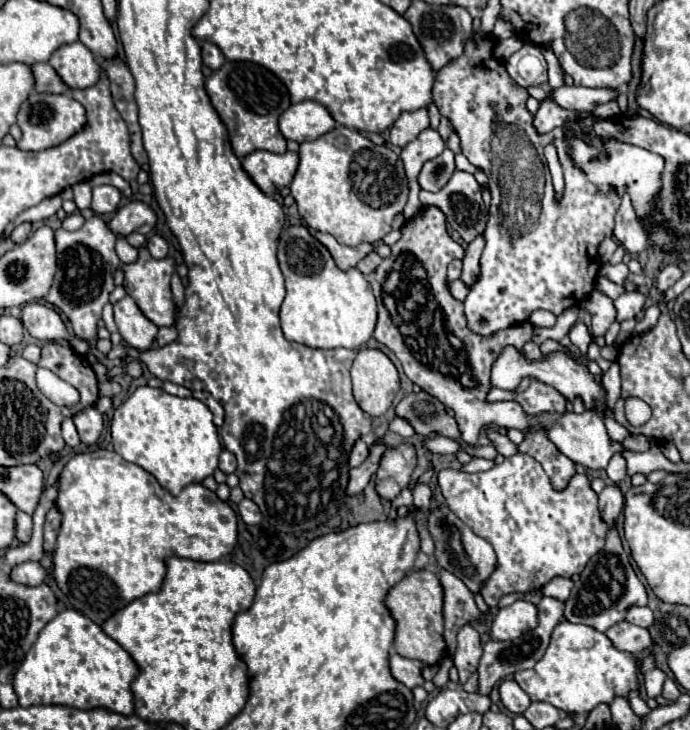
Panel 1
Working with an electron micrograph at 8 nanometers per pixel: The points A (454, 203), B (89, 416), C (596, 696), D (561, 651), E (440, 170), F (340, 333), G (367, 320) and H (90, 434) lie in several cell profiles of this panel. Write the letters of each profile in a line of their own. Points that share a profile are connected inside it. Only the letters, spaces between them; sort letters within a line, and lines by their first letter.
A
B H
C D
E
F G

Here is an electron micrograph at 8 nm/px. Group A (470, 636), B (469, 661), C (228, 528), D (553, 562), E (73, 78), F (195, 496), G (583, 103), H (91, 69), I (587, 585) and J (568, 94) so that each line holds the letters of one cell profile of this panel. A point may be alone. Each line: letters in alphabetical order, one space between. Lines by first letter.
A B
C F
D
E H
G J
I

